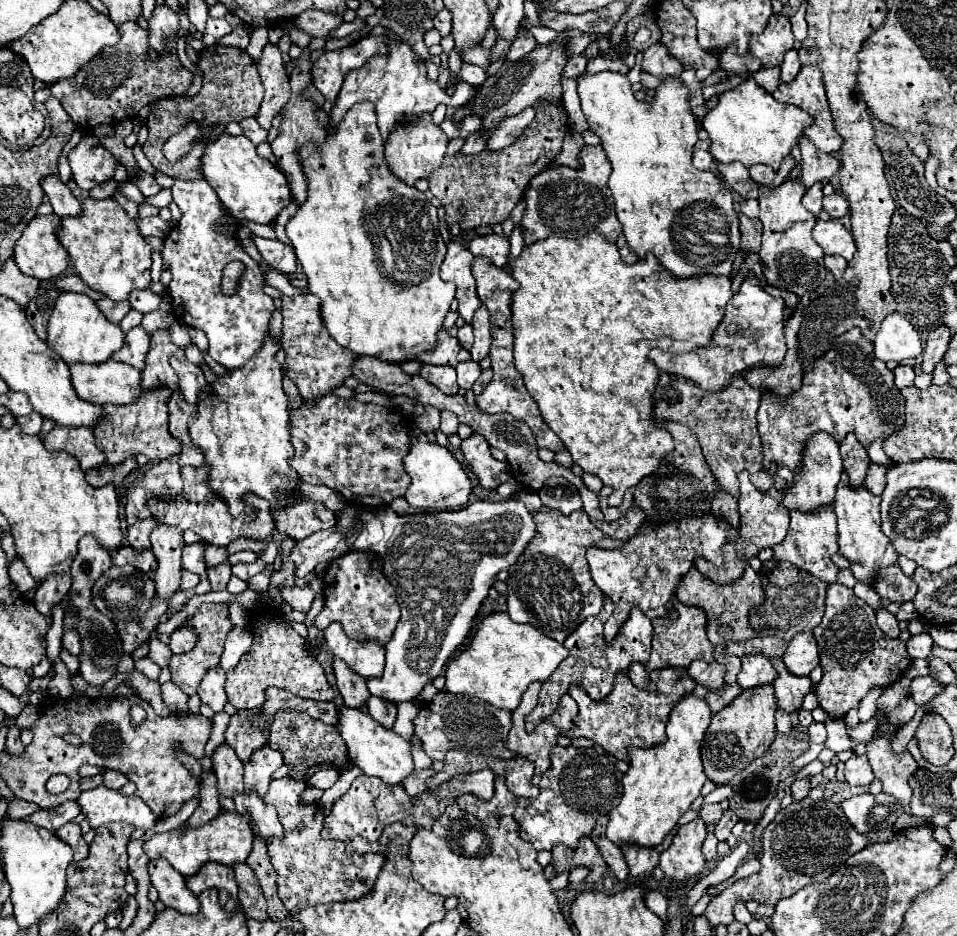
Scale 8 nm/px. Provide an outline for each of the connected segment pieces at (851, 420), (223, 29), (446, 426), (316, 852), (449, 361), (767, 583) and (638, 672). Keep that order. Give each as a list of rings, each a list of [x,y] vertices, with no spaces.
[[[852,329],[850,333],[844,333],[842,337],[836,339],[830,353],[818,359],[814,369],[806,373],[806,377],[802,379],[800,391],[792,395],[790,403],[786,403],[784,409],[782,409],[782,403],[768,391],[762,395],[762,403],[758,409],[758,431],[762,439],[762,449],[764,449],[764,469],[768,471],[770,465],[776,463],[776,465],[788,467],[794,475],[802,473],[806,441],[810,435],[818,431],[826,431],[830,437],[834,437],[834,441],[842,441],[842,437],[846,437],[848,433],[854,433],[858,441],[868,449],[872,441],[888,439],[898,429],[902,429],[902,425],[904,425],[904,397],[894,385],[894,373],[874,357],[872,343],[862,337],[860,329]]]
[[[210,17],[208,19],[208,29],[202,35],[202,41],[204,41],[204,45],[214,45],[222,35],[226,35],[230,31],[232,31],[232,27],[224,19],[212,19]]]
[[[442,411],[442,427],[440,427],[440,429],[442,429],[444,435],[448,435],[448,437],[454,435],[454,433],[458,431],[458,425],[460,425],[460,423],[458,423],[458,419],[456,419],[454,413]]]
[[[282,777],[270,783],[264,803],[270,803],[278,811],[278,819],[284,827],[282,839],[268,841],[268,855],[278,873],[278,895],[288,911],[318,905],[318,903],[336,903],[336,901],[354,901],[362,899],[376,883],[384,855],[366,853],[366,855],[346,855],[345,845],[338,840],[322,839],[322,823],[325,818],[321,806],[302,803],[302,791],[306,789],[304,781],[294,777]]]
[[[440,331],[438,333],[438,345],[436,349],[422,353],[414,358],[419,361],[426,361],[430,365],[450,365],[456,367],[460,361],[470,359],[470,353],[466,349],[462,349],[462,345],[458,343],[456,337],[452,337],[448,331]]]
[[[768,561],[758,573],[762,577],[762,587],[766,593],[766,603],[762,605],[760,621],[758,623],[770,623],[778,625],[778,631],[772,633],[770,637],[764,639],[754,639],[746,641],[740,645],[740,651],[746,653],[762,653],[768,659],[778,659],[784,655],[790,639],[798,633],[812,631],[824,615],[824,593],[826,593],[826,583],[820,581],[818,577],[794,567],[792,563],[780,563],[780,561]]]
[[[632,665],[630,667],[630,673],[628,673],[628,677],[632,679],[632,683],[636,685],[636,687],[646,687],[648,685],[648,677],[650,675],[650,669],[646,669],[644,665]]]

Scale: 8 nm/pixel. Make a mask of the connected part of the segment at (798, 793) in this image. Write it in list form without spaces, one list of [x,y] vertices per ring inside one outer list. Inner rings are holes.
[[[808,779],[794,781],[794,783],[792,783],[792,797],[794,797],[794,801],[806,799],[808,793],[810,793],[810,783],[808,783]]]

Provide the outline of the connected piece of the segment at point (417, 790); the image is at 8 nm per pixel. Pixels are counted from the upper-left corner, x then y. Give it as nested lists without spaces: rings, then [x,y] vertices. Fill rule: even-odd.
[[[428,769],[428,771],[414,771],[414,773],[410,775],[410,779],[408,779],[406,783],[402,783],[402,787],[406,789],[408,795],[416,797],[416,795],[420,795],[420,793],[426,791],[426,779],[432,777],[432,775],[434,775],[432,769]]]

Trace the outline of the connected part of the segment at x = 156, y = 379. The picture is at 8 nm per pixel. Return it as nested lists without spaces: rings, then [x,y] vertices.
[[[156,331],[152,335],[152,347],[146,357],[146,367],[142,369],[142,389],[144,391],[168,387],[174,393],[174,389],[178,389],[178,377],[174,369],[170,367],[172,357],[176,357],[178,361],[186,359],[184,351],[170,341],[170,333]]]

